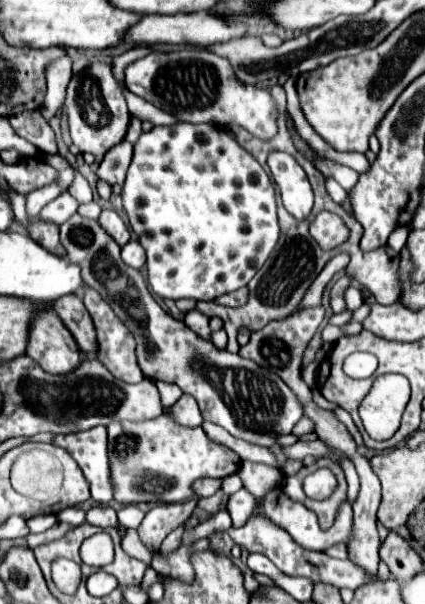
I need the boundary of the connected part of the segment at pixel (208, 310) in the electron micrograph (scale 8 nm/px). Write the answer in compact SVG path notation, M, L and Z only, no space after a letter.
M281 199L277 203L277 207L279 207L281 239L279 239L277 247L273 249L273 253L269 255L269 259L265 261L265 265L255 273L253 281L249 283L249 299L247 299L247 303L241 305L241 307L225 307L225 305L219 305L215 301L209 301L209 303L201 301L197 305L197 311L205 313L209 317L217 315L217 317L223 319L225 331L228 336L228 344L225 349L229 353L238 353L240 349L237 341L239 327L247 325L247 327L251 327L255 331L255 329L263 329L273 319L285 319L285 317L289 317L299 307L305 291L315 281L315 277L321 273L321 269L325 267L325 263L337 253L337 249L331 249L331 251L321 249L317 245L317 241L309 235L309 229L307 229L309 221L299 221L295 217L289 217L289 213L283 207Z

